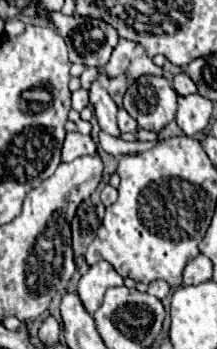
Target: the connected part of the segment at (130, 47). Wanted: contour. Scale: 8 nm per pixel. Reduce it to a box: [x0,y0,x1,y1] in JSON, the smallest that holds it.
[106,39,134,79]

